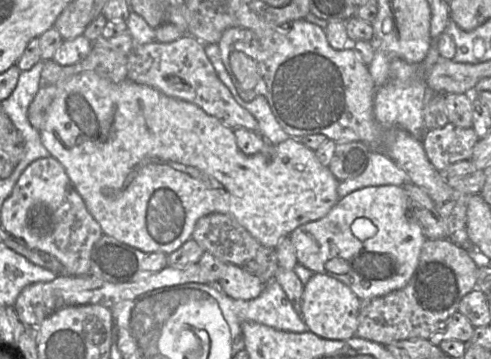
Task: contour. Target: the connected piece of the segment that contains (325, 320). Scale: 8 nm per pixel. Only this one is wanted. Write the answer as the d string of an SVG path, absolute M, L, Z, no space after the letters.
M314 273L304 284L297 309L308 331L329 340L347 340L356 334L361 300L339 280Z

